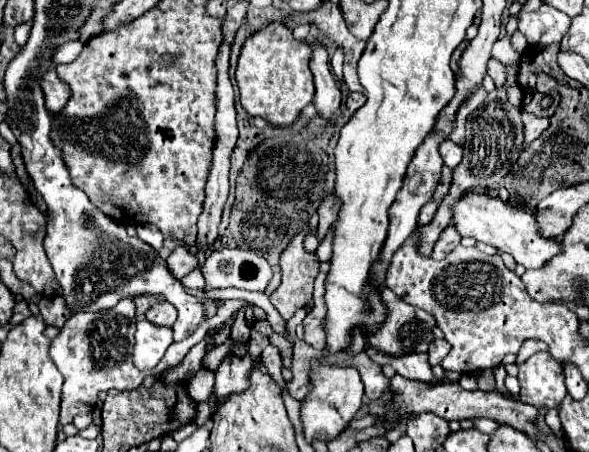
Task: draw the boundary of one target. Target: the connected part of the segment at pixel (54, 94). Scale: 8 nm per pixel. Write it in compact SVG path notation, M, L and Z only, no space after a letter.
M51 68L51 72L47 72L47 76L43 76L43 96L45 96L45 104L47 104L47 110L53 114L53 112L59 112L69 96L71 96L71 90L69 86L57 78L55 74L55 68Z

